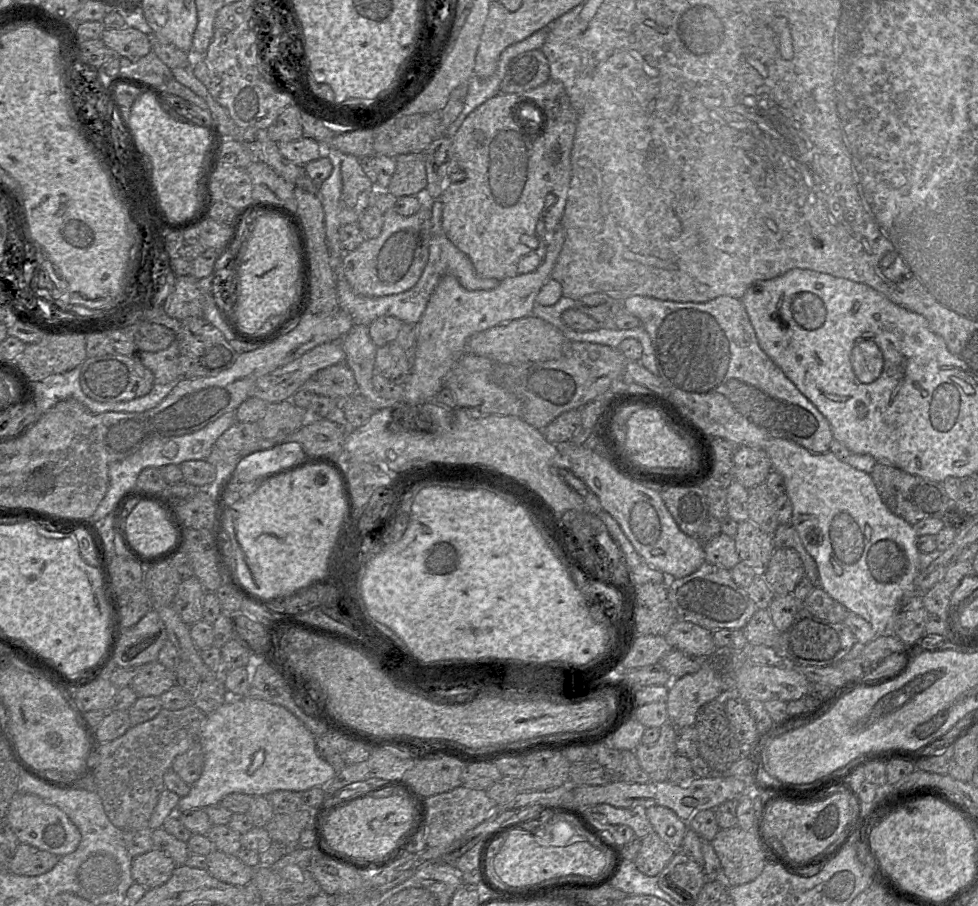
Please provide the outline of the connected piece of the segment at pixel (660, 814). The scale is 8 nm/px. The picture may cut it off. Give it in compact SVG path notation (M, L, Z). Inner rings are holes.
M653 805L646 809L646 815L654 832L674 849L681 849L682 840L688 824L671 809Z

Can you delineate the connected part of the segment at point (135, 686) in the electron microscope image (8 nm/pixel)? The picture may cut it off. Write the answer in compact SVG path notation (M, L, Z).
M157 660L139 667L130 686L137 697L160 697L174 685L176 685L174 672Z

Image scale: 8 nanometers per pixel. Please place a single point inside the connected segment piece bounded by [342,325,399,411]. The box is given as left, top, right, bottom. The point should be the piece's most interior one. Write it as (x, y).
(360, 351)

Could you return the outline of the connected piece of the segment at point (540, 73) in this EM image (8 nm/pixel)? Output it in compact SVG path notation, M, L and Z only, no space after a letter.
M541 50L521 53L508 64L499 93L511 94L532 90L550 79L549 62Z

